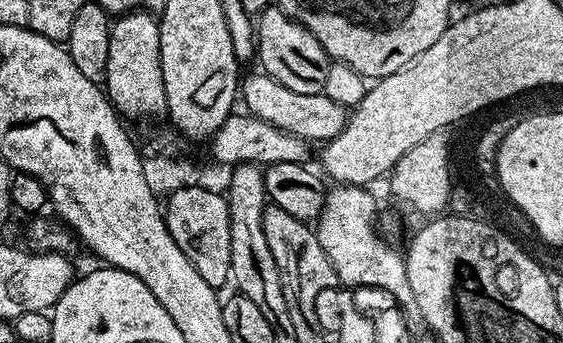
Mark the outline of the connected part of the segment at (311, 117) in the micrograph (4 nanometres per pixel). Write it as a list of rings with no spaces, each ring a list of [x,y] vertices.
[[[264,74],[244,77],[239,88],[239,96],[247,107],[248,115],[258,116],[263,122],[277,126],[279,130],[295,134],[300,140],[314,142],[328,142],[334,140],[343,130],[347,119],[347,110],[339,106],[339,102],[331,102],[324,92],[319,94],[298,94],[296,90],[287,90],[279,82]]]

